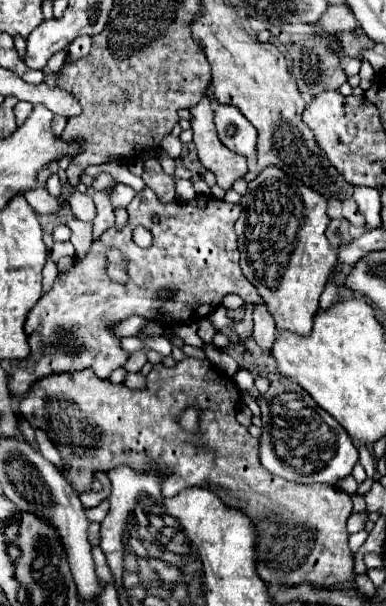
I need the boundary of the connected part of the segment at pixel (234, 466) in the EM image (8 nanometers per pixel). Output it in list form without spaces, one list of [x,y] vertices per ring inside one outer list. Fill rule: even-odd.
[[[187,357],[183,361],[179,361],[175,367],[167,369],[163,365],[153,365],[151,373],[147,375],[147,385],[145,389],[139,389],[139,391],[131,391],[127,389],[125,385],[117,385],[117,383],[111,383],[109,379],[99,379],[91,369],[83,369],[83,371],[75,371],[75,373],[55,373],[55,375],[49,375],[49,377],[43,377],[39,381],[35,381],[27,393],[27,397],[21,399],[21,405],[19,405],[19,411],[25,419],[29,419],[29,423],[33,427],[39,427],[43,431],[47,431],[47,435],[51,437],[51,441],[57,445],[57,449],[61,451],[61,457],[63,457],[63,465],[65,465],[65,471],[67,471],[67,479],[71,481],[71,485],[75,487],[77,493],[83,493],[83,491],[89,491],[89,485],[91,485],[91,479],[93,479],[93,473],[95,471],[109,471],[113,467],[119,467],[121,463],[127,463],[129,467],[133,469],[149,469],[149,467],[155,467],[155,469],[171,469],[171,477],[169,481],[163,485],[163,493],[169,497],[169,495],[177,495],[181,489],[189,487],[189,485],[199,485],[199,487],[207,487],[211,489],[211,483],[215,487],[215,493],[223,499],[223,503],[227,503],[229,507],[239,507],[243,509],[251,519],[253,523],[257,525],[259,529],[259,541],[257,541],[257,549],[259,549],[259,577],[263,581],[267,581],[269,585],[299,585],[299,583],[309,583],[309,585],[319,585],[319,587],[331,587],[335,583],[353,583],[355,581],[355,573],[353,573],[353,565],[355,565],[355,557],[349,549],[349,531],[347,531],[347,519],[349,515],[353,513],[353,503],[351,503],[351,497],[347,493],[341,493],[337,491],[335,487],[331,485],[301,485],[301,483],[295,483],[295,481],[285,481],[281,477],[275,477],[271,475],[259,461],[257,453],[259,453],[259,439],[251,437],[251,433],[241,427],[237,421],[235,421],[235,407],[237,407],[237,401],[239,401],[239,389],[235,387],[233,379],[231,377],[223,377],[221,373],[217,373],[213,369],[213,365],[207,361],[207,359],[195,359],[195,357]],[[187,405],[197,405],[201,409],[201,431],[197,435],[191,435],[187,431],[183,431],[179,425],[177,425],[177,413],[181,413]]]

